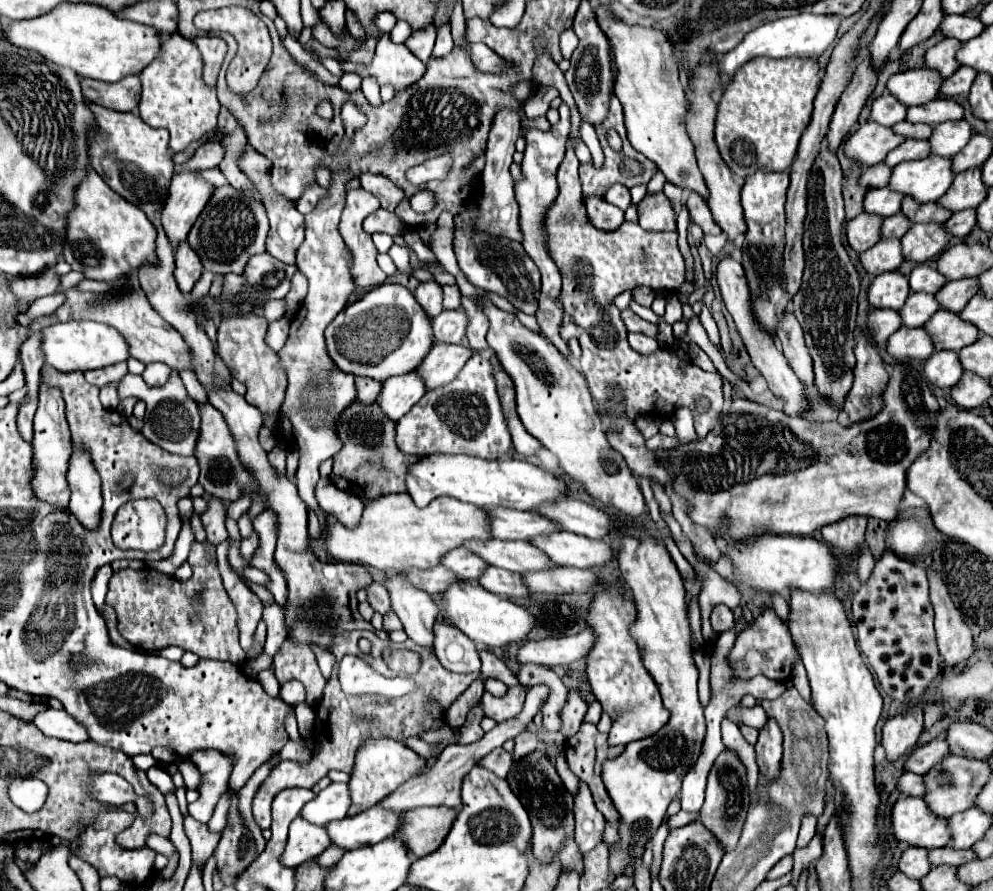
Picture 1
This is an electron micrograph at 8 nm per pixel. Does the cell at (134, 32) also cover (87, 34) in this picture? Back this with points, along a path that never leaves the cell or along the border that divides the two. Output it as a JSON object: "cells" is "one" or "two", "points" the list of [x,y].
{"cells":"one","points":[[111,31]]}

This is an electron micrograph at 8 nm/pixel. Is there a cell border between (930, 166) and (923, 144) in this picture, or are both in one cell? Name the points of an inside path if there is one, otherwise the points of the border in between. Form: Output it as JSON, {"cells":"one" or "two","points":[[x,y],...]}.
{"cells":"two","points":[[893,168],[895,168],[897,165],[899,165],[899,163],[902,163],[903,161],[924,159],[925,157],[930,157],[932,154]]}

